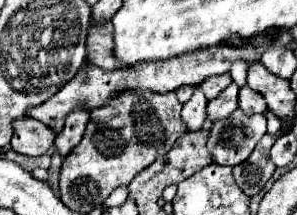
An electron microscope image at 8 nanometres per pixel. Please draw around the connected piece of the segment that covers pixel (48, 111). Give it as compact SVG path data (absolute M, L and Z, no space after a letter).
M229 44L207 46L207 50L193 50L191 54L179 54L179 58L167 58L163 62L139 62L139 66L135 66L135 68L123 68L123 70L113 70L113 72L107 72L107 70L97 68L97 66L87 66L87 80L85 80L85 70L79 70L77 76L71 82L67 82L53 98L27 110L27 116L47 124L55 134L59 134L59 130L63 130L63 126L65 126L67 114L75 106L87 106L89 110L93 110L93 108L103 106L107 100L111 100L115 94L119 94L123 90L169 92L169 90L177 90L183 84L199 86L203 80L207 80L211 76L219 76L219 74L229 72L231 62L235 62L235 60L245 60L247 64L259 62L261 54L263 54L263 50L267 50L267 46L269 44L259 46L259 48L255 48L255 46L235 48Z

